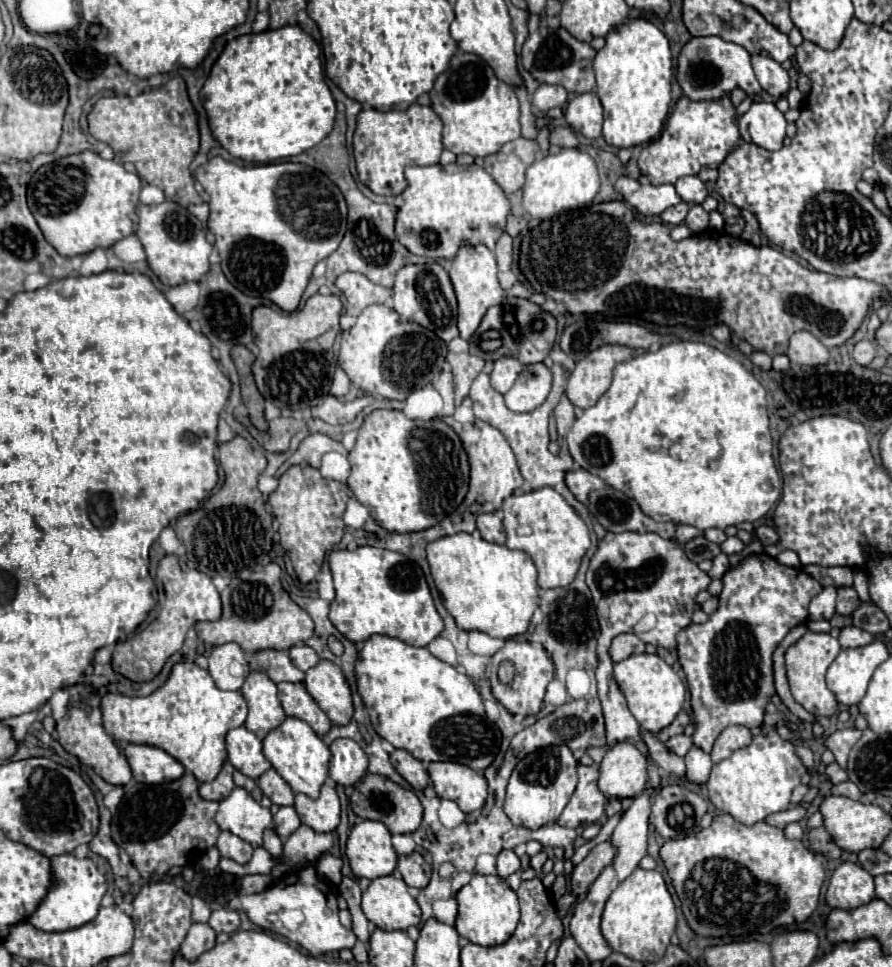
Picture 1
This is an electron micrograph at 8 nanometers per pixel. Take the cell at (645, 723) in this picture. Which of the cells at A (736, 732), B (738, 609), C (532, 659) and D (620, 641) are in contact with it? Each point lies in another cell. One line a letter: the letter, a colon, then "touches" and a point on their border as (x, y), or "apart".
A: apart
B: touches (686, 686)
C: apart
D: touches (628, 657)

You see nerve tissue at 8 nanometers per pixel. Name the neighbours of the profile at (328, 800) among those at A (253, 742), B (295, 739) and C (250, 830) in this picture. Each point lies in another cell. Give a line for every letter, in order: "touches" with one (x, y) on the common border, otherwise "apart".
A: apart
B: touches (308, 795)
C: apart

